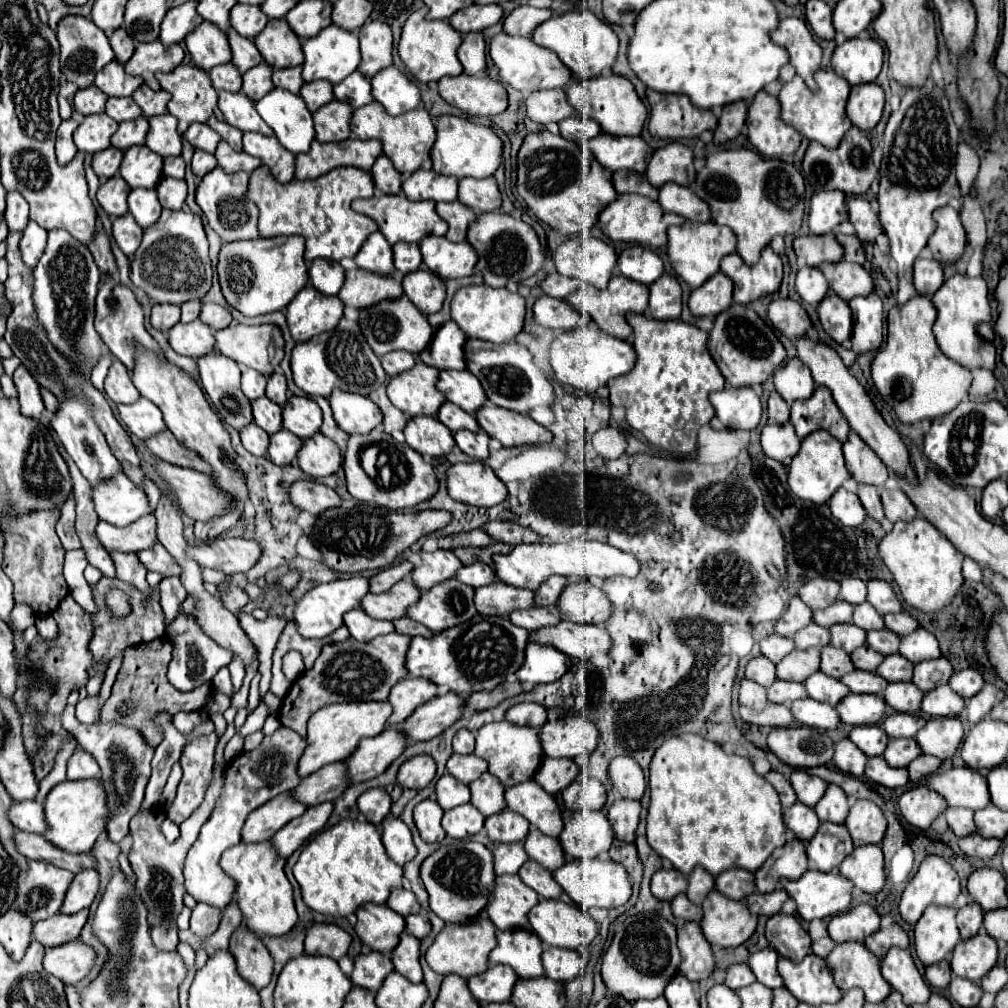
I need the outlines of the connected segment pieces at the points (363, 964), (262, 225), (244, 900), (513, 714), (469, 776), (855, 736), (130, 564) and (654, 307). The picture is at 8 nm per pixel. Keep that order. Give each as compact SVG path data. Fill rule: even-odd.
M372 951L368 955L358 955L354 961L354 971L350 975L352 983L370 991L378 991L384 979L394 971L394 963L388 955Z
M262 165L252 171L248 193L260 209L258 219L260 237L302 235L306 239L308 261L314 261L318 257L330 261L354 257L362 243L368 239L368 235L378 229L378 225L370 217L360 215L350 207L354 199L366 199L374 195L372 175L364 169L338 167L312 181L292 179L290 183L282 185L272 177L268 167Z
M270 841L266 843L238 843L224 851L220 859L222 869L236 879L236 897L244 915L244 923L258 935L284 935L296 925L296 909L292 899L292 885L284 873L286 859L282 859Z
M518 703L508 709L506 719L514 725L528 725L528 727L542 727L546 723L546 709L538 703Z
M452 755L446 767L450 775L454 775L458 781L468 785L488 769L488 763L476 755Z
M880 725L854 727L852 733L850 733L850 739L852 739L868 757L882 755L882 751L886 749L886 743L888 743L888 735L886 735L886 731L882 731Z
M114 553L110 557L116 565L116 577L118 579L122 579L126 583L132 583L142 593L150 591L150 585L146 583L146 567L142 567L136 553Z
M664 273L650 285L650 313L654 319L678 319L682 311L682 289L676 277Z

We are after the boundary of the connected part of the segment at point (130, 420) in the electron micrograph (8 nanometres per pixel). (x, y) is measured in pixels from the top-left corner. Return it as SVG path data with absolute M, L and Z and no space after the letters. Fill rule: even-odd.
M140 397L132 405L118 405L118 411L126 429L144 441L166 429L162 411L146 397Z

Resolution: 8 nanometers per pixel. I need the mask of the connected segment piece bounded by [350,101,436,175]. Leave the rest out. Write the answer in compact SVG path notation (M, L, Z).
M372 101L370 105L356 109L352 123L350 123L350 129L352 129L352 135L358 137L358 139L378 139L378 141L382 141L384 155L388 159L392 159L394 167L402 175L410 175L416 169L420 169L422 161L428 159L430 149L436 141L436 129L434 129L434 123L432 123L426 109L412 109L408 113L398 115L398 117L392 117L392 115L386 113L386 109L378 101Z

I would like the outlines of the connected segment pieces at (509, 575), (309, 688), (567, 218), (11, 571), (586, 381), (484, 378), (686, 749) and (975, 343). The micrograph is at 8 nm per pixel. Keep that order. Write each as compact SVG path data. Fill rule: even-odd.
M574 539L570 543L534 543L534 545L516 545L508 555L496 555L494 557L494 567L496 575L500 581L512 585L512 587L522 587L522 589L532 589L540 587L550 575L564 575L564 577L580 577L580 579L590 579L590 577L636 577L640 573L640 561L626 551L620 551L608 543L600 541L588 541L588 539Z
M388 633L376 637L368 643L360 643L356 639L348 639L342 643L324 645L320 657L314 667L298 675L292 683L290 691L282 701L282 709L278 711L278 719L284 727L294 729L298 735L306 737L308 719L326 705L332 703L350 703L350 701L386 701L390 689L404 677L406 673L406 651L410 647L410 637L400 633Z
M548 131L528 133L518 153L518 193L534 215L562 235L588 233L600 211L618 197L612 185L612 171L606 171L594 157L584 157L582 145Z
M34 511L30 515L14 515L14 519L2 519L2 531L6 531L4 543L4 573L14 583L16 603L28 603L36 609L36 615L50 615L58 603L68 595L68 585L62 575L64 547L54 531L60 511ZM42 547L44 559L38 561L34 551Z
M582 323L574 331L566 331L554 339L550 347L550 363L556 373L556 379L562 385L570 385L574 389L592 395L598 387L606 385L610 379L628 373L636 363L636 355L634 355L634 347L628 341L616 339L600 331L598 327L590 327Z
M468 339L466 365L468 371L480 379L488 399L498 407L526 415L534 407L550 407L554 403L552 383L546 379L542 369L534 365L532 353L516 341L504 345L492 345L480 339Z
M676 735L660 745L650 763L650 807L646 817L646 837L650 847L668 859L680 873L690 875L696 865L712 875L726 869L742 867L756 871L776 847L786 841L786 825L782 821L782 805L774 787L754 773L748 757L728 755L718 743L706 741L700 735Z
M954 275L944 281L944 285L934 293L932 297L934 307L938 309L938 319L934 323L934 335L944 351L946 357L960 363L966 369L990 369L996 367L996 349L992 343L988 343L980 333L978 325L982 321L990 321L990 301L988 301L988 287L982 277L966 277L966 275Z

